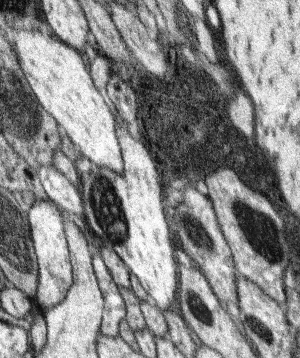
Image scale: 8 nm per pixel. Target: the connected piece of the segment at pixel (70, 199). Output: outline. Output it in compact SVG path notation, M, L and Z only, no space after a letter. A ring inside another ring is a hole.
M41 165L36 169L41 185L55 205L67 210L70 215L78 215L86 221L85 209L81 193L75 185L71 184L65 174L61 173L55 166Z

